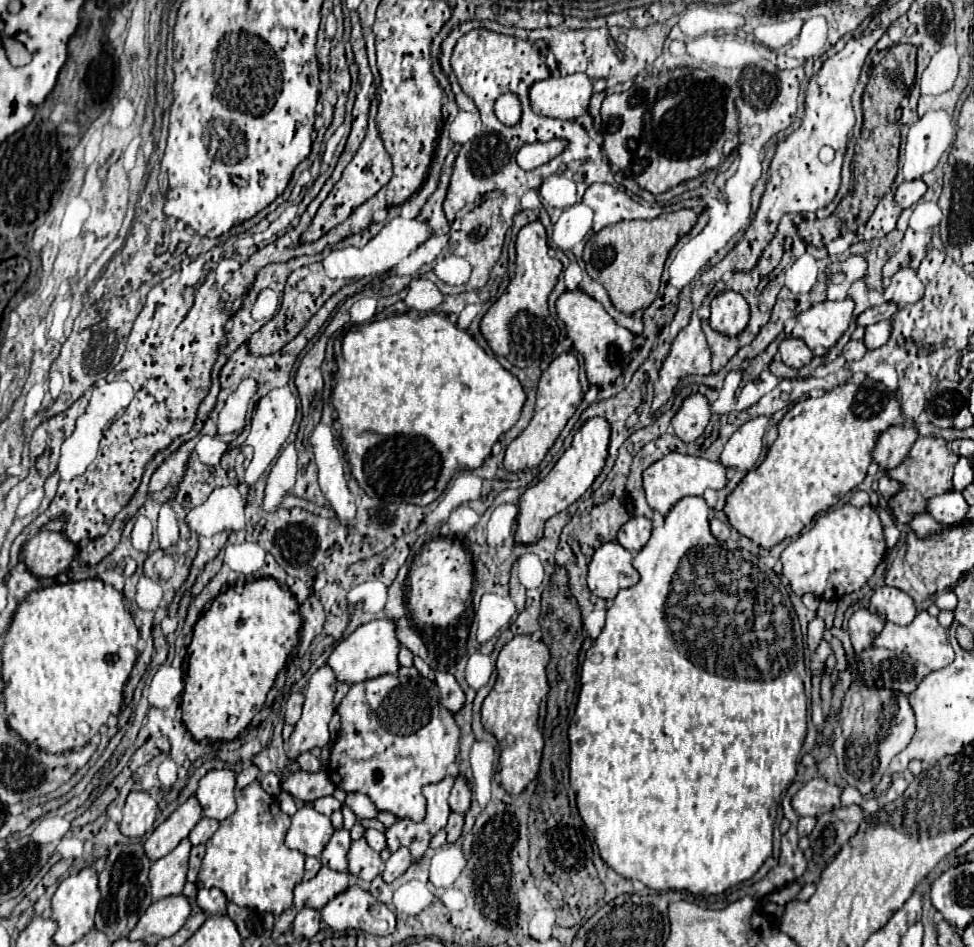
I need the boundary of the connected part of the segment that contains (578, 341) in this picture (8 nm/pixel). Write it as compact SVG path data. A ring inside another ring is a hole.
M565 291L557 299L557 315L567 325L567 335L573 341L573 347L583 355L585 359L585 371L591 385L609 385L613 383L621 373L623 367L631 363L631 351L635 349L633 339L635 335L617 325L603 309L599 301L593 301L585 291Z

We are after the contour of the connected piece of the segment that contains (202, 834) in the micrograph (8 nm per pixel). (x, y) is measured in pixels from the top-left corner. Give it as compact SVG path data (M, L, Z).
M203 817L203 819L193 827L193 831L189 833L191 845L195 847L195 845L201 845L201 843L207 843L207 841L213 837L213 833L217 831L217 827L219 827L217 821Z

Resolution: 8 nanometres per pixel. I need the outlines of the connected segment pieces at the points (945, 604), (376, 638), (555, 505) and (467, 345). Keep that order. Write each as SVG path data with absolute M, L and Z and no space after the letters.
M945 591L941 593L937 599L935 599L935 605L941 609L941 611L953 611L957 607L957 595L953 591Z
M377 619L377 621L357 627L355 633L343 639L329 655L327 665L335 673L337 683L355 685L355 683L363 683L367 679L375 679L387 673L397 673L399 671L397 653L399 653L399 641L395 637L395 623L389 619Z
M601 417L589 419L583 427L575 433L571 447L563 453L563 457L555 463L551 473L541 479L537 485L529 487L519 497L519 515L517 515L517 531L515 531L515 545L531 545L543 537L543 527L547 519L565 511L571 503L575 503L595 481L601 473L607 457L609 445L609 423Z
M403 313L403 315L387 317L381 321L365 323L365 325L361 325L361 329L355 329L355 331L347 331L343 335L343 339L335 343L335 361L337 361L337 385L333 389L333 407L339 413L337 421L341 425L343 443L347 445L351 475L357 479L357 483L363 487L363 491L369 497L379 497L379 499L387 499L387 501L405 501L405 503L413 503L419 507L433 503L445 491L447 483L451 481L451 477L457 471L477 469L483 465L483 461L489 457L491 447L497 443L497 439L517 423L523 403L527 399L525 391L515 375L511 375L507 369L503 369L495 357L487 355L473 337L469 337L465 331L457 329L449 321L447 315L439 315L439 313L427 313L427 315L419 315L419 317Z

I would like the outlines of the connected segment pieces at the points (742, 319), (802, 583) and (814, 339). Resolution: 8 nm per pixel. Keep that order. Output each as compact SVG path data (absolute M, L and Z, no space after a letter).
M725 291L711 301L711 329L719 331L727 337L737 337L749 323L749 305L747 301L735 293Z
M843 505L839 509L827 511L825 515L821 515L813 529L805 531L803 535L799 535L799 539L795 539L783 553L781 553L781 563L783 563L783 575L789 579L791 591L799 597L803 597L805 593L813 593L819 599L825 601L839 601L843 595L859 591L867 579L875 573L877 565L883 561L885 557L885 539L883 539L883 527L881 527L881 519L879 513L871 507L853 507L853 505Z
M851 299L823 301L819 305L811 305L795 317L791 337L803 339L811 351L815 351L817 347L829 349L847 331L853 307L855 305Z

